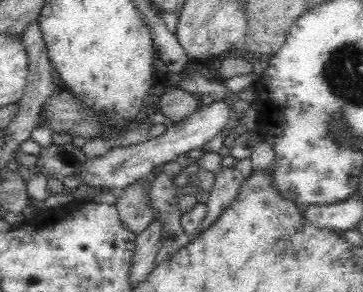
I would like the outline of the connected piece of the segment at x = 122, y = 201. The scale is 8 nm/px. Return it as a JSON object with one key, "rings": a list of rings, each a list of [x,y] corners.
{"rings":[[[153,172],[116,191],[116,207],[123,226],[135,234],[143,232],[153,223],[154,210],[150,203]]]}

